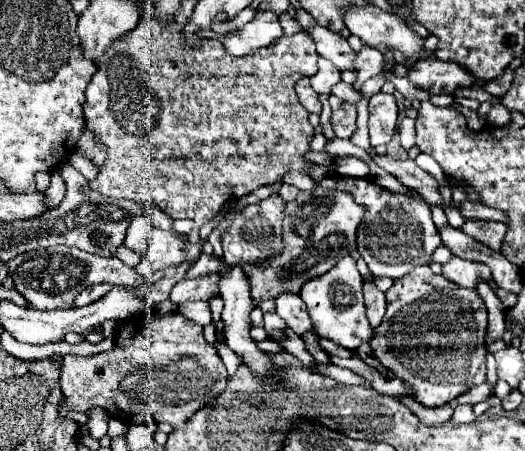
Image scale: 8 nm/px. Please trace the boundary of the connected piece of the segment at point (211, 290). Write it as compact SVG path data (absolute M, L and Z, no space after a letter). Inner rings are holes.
M222 264L216 272L208 274L208 276L198 276L194 280L182 280L178 282L172 292L170 292L170 300L174 304L182 304L182 302L188 302L188 300L204 300L204 302L210 302L212 298L218 298L220 296L220 278L224 274L228 274L230 266L228 264Z

